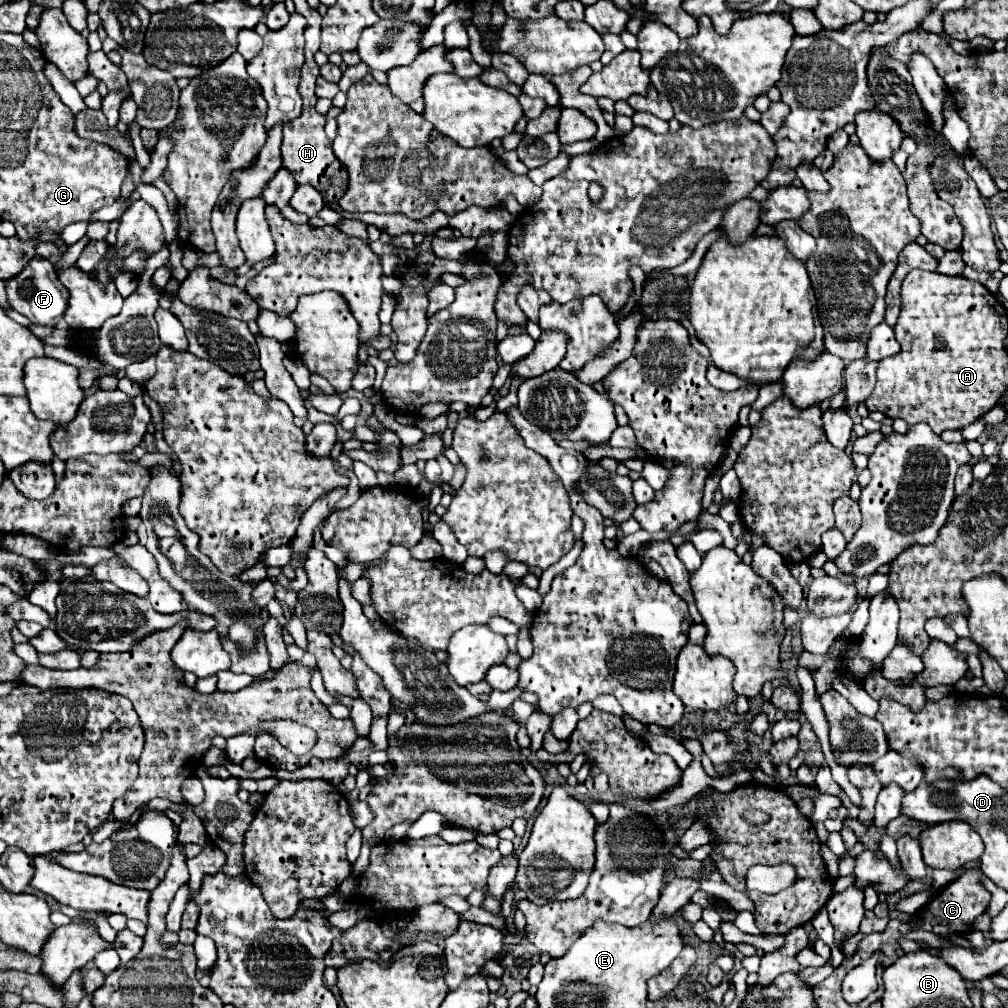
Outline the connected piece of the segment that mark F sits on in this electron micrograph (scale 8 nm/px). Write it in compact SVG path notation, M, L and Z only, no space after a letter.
M38 259L38 269L32 261L32 265L28 265L18 277L12 277L10 281L6 281L6 293L8 293L8 303L10 307L14 307L18 313L26 315L32 323L36 325L50 325L54 327L66 311L68 305L68 297L70 293L66 291L66 287L58 281L56 269L50 265L48 259Z

